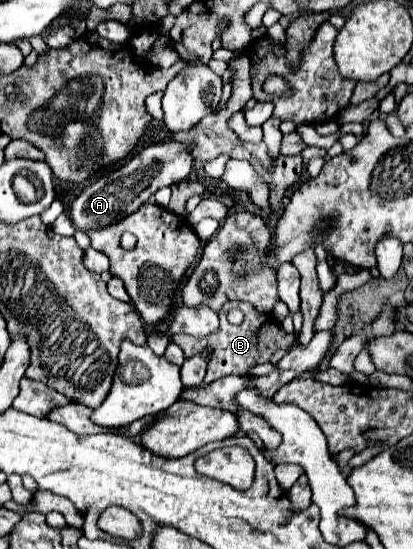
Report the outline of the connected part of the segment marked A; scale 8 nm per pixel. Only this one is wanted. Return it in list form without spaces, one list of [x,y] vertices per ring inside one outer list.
[[[170,141],[170,143],[154,143],[144,147],[132,159],[128,159],[120,169],[100,177],[96,183],[88,185],[68,207],[68,215],[72,223],[82,231],[104,229],[114,223],[120,223],[128,215],[136,213],[160,187],[170,187],[180,183],[192,171],[194,159],[186,145]]]

